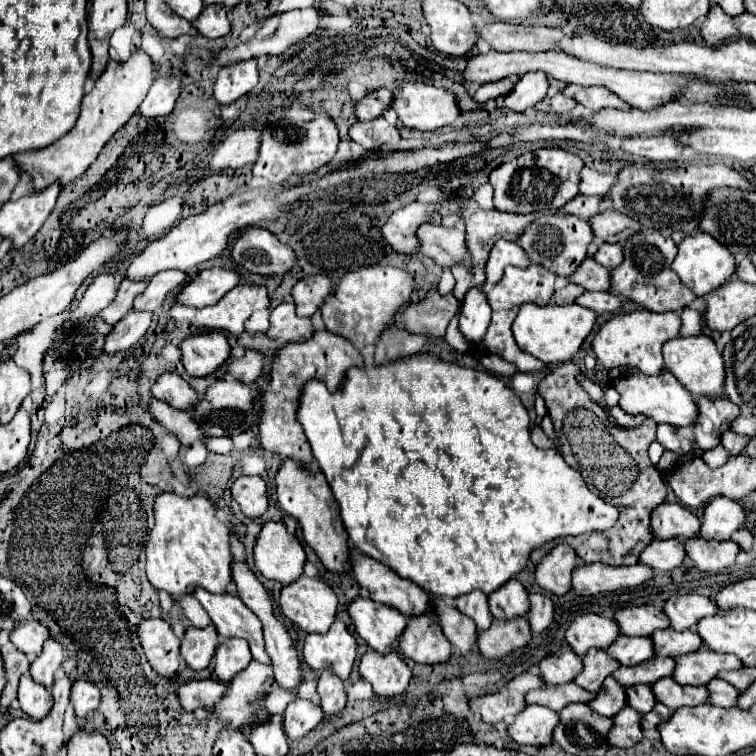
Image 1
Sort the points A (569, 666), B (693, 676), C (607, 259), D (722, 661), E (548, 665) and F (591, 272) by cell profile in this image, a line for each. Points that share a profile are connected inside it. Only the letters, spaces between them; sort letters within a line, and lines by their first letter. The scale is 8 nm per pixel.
A E
B D
C
F

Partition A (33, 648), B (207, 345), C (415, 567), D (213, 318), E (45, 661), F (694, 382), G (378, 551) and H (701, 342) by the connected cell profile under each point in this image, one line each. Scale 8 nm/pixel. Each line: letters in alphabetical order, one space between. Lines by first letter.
A
B
C G
D
E
F H

